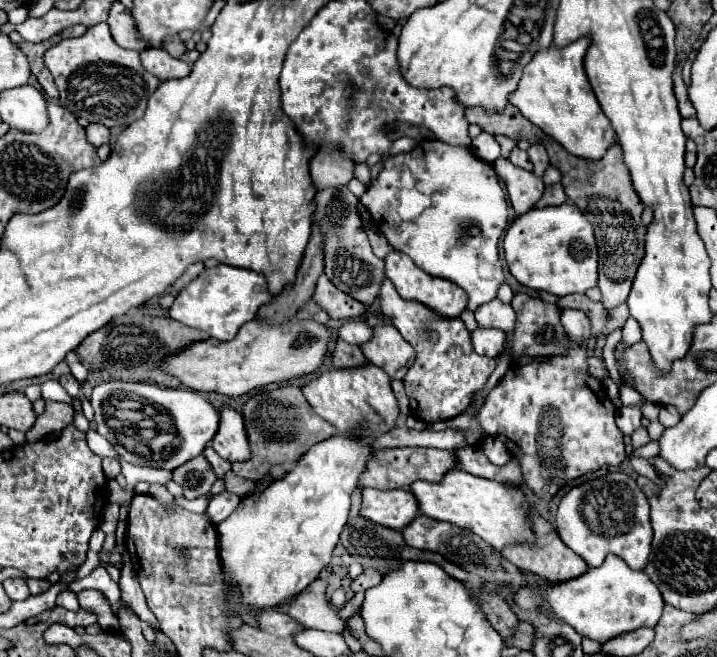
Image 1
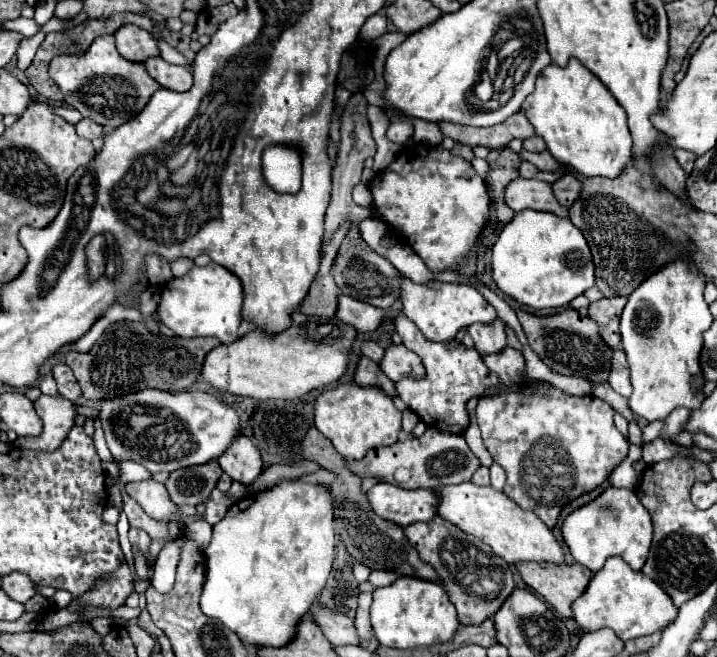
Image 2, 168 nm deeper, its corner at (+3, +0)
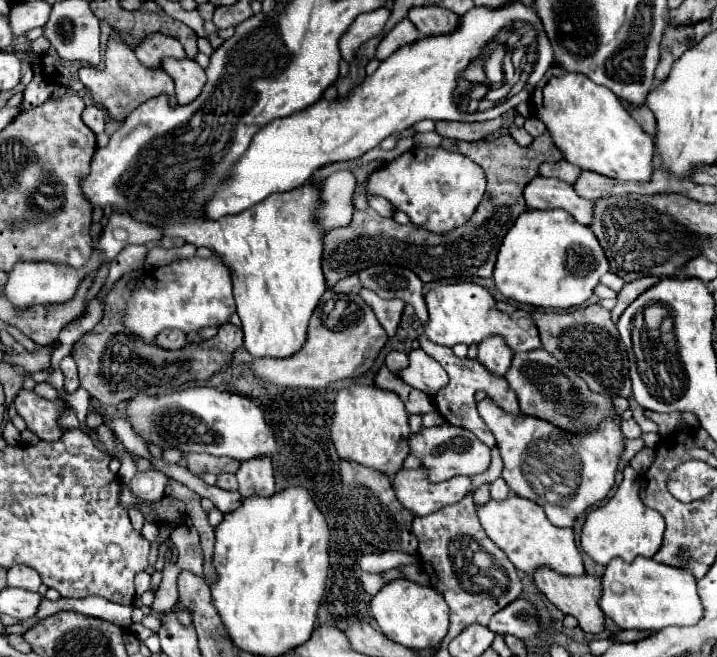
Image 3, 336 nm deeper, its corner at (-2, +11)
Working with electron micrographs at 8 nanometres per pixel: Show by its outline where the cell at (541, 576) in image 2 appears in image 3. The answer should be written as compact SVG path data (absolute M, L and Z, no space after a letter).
M536 569L534 583L548 597L548 601L554 603L564 615L576 617L582 631L598 633L598 631L604 629L604 613L598 607L598 599L600 599L600 593L602 593L600 577L590 575L590 573L584 573L580 577L564 577L562 573L552 573L552 569Z

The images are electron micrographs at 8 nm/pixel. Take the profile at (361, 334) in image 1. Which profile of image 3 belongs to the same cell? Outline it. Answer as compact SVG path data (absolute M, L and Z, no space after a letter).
M390 351L390 353L386 355L386 365L388 365L388 369L390 369L392 373L396 373L398 369L402 369L402 367L408 365L408 357L406 357L406 353Z

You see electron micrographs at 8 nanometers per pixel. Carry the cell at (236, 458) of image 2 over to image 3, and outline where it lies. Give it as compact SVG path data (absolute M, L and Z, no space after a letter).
M258 457L252 461L240 463L236 471L242 497L250 495L272 495L274 493L274 471L270 457Z

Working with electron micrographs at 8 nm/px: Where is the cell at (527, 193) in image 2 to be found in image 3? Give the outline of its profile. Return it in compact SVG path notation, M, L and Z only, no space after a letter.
M536 175L524 187L524 199L530 209L564 209L578 223L590 225L592 221L592 205L594 201L586 201L576 195L574 187L552 177Z

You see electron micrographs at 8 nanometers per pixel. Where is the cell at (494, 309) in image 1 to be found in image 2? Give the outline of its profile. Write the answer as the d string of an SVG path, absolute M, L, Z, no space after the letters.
M495 320L495 328L487 328L485 324L473 324L469 328L469 334L475 340L475 350L479 352L479 356L499 354L507 346L505 324L501 320Z

